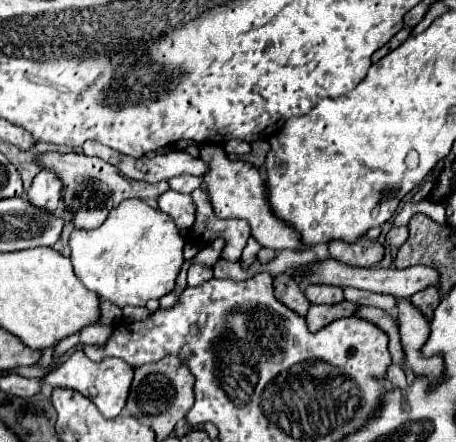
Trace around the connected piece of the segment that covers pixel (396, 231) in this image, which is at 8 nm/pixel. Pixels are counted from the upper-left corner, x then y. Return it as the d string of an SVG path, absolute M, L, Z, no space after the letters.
M394 227L386 235L386 243L388 245L396 245L396 247L400 247L406 239L408 239L408 229L406 227Z

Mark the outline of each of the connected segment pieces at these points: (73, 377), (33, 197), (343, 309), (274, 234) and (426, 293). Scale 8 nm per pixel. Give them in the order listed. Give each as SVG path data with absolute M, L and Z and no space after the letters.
M78 349L60 367L50 371L44 377L44 383L50 385L50 387L68 387L68 389L80 391L84 397L88 397L98 407L98 411L106 419L112 419L112 417L120 415L122 407L126 405L128 389L130 389L130 383L132 383L132 373L134 373L134 369L128 363L124 363L124 359L106 357L106 359L96 363L96 361L90 361L88 355L82 349Z
M40 171L32 181L26 201L38 209L54 213L60 201L60 179L56 179L48 171Z
M342 301L336 305L312 305L306 315L306 321L308 321L310 331L318 331L324 325L332 323L334 319L350 317L356 311L358 311L358 303L352 303L352 301Z
M212 145L200 147L200 159L208 165L208 171L202 175L202 191L208 195L216 217L220 217L220 219L230 219L230 217L246 219L250 223L252 235L258 239L258 243L262 247L270 247L276 251L302 249L298 233L272 215L272 211L266 203L264 179L254 165L250 165L248 161L240 161L240 159L230 161L220 147L212 147Z
M428 287L416 295L410 297L410 303L430 321L432 319L432 311L436 309L436 305L440 303L440 295L436 291L436 287Z

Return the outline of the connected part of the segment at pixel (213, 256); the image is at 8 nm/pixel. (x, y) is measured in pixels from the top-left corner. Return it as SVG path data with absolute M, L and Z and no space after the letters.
M204 247L204 249L200 249L200 251L196 253L194 263L206 265L206 267L214 267L218 259L220 259L220 251L216 251L216 249L212 249L212 247Z

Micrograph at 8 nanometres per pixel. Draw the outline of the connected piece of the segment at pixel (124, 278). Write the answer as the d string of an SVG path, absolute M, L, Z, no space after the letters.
M124 199L94 231L74 229L68 243L72 267L80 283L118 307L146 305L150 299L168 295L184 263L184 237L176 223L140 199Z

